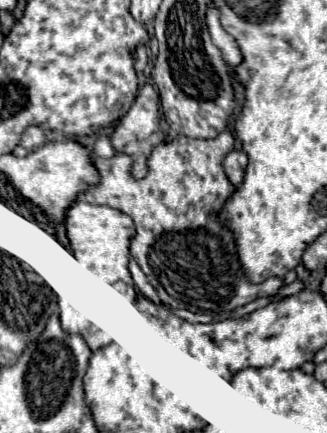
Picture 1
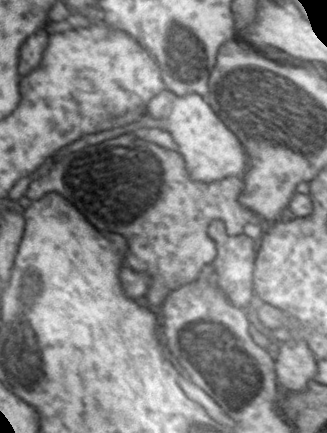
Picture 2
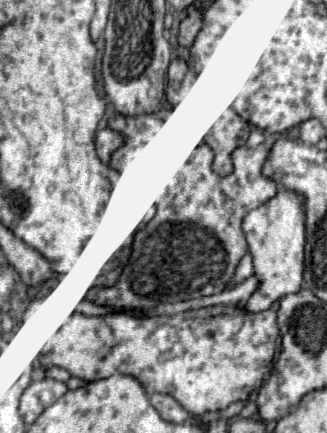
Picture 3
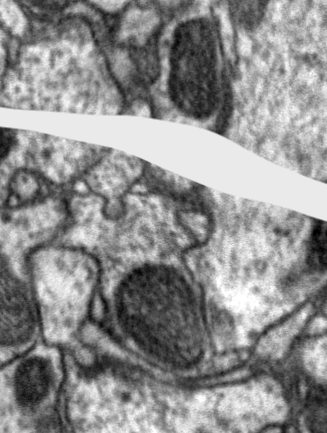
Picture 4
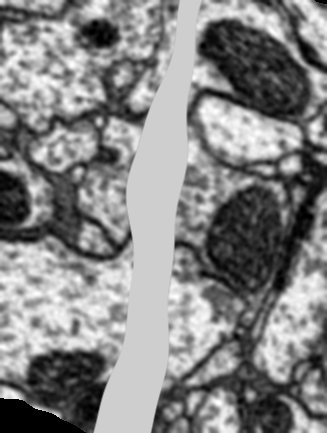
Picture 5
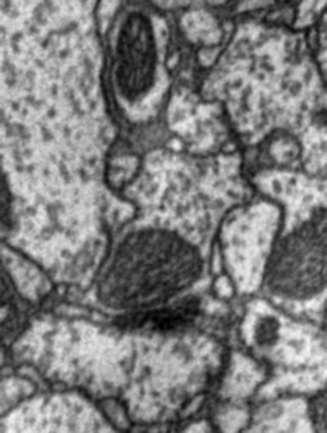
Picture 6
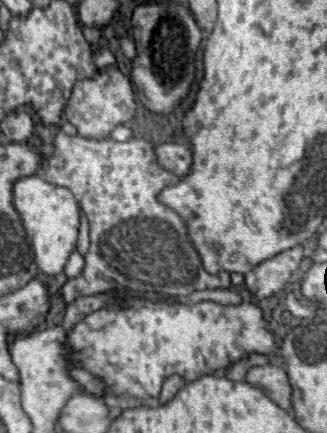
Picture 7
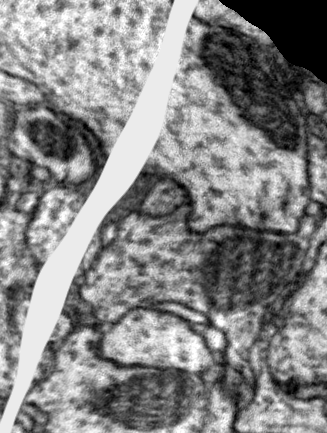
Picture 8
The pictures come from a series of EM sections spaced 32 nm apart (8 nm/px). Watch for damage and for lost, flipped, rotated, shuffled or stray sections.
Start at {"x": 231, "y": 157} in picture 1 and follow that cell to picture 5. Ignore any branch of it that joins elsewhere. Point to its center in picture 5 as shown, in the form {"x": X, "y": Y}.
{"x": 91, "y": 240}

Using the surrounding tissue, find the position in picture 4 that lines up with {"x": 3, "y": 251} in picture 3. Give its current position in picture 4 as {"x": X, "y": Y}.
{"x": 304, "y": 325}

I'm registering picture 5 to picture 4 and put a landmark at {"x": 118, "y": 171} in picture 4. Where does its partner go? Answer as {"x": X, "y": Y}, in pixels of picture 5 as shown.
{"x": 69, "y": 150}

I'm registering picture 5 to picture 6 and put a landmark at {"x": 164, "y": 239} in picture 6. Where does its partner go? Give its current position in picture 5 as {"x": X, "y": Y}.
{"x": 224, "y": 221}

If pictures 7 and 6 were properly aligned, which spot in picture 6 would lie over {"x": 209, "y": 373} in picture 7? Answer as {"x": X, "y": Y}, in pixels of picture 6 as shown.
{"x": 72, "y": 391}

